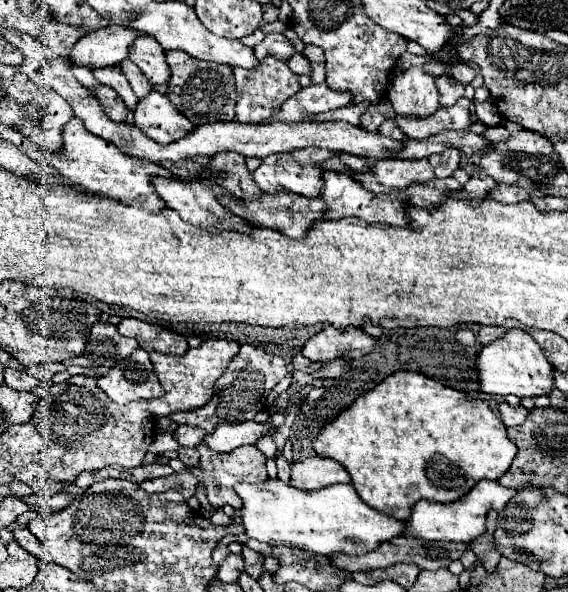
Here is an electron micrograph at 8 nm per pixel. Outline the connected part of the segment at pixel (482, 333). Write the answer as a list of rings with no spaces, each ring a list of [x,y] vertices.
[[[480,325],[478,327],[478,339],[482,345],[488,345],[490,339],[496,339],[504,333],[504,327],[490,327],[490,325]]]

